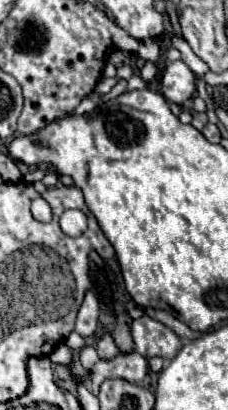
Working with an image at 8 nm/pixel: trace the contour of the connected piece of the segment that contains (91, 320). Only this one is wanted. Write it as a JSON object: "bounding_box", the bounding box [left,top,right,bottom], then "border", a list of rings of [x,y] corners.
{"bounding_box":[75,289,99,337],"border":[[[90,289],[85,293],[85,299],[79,307],[75,331],[81,337],[92,337],[95,335],[99,325],[99,298],[94,290]]]}

